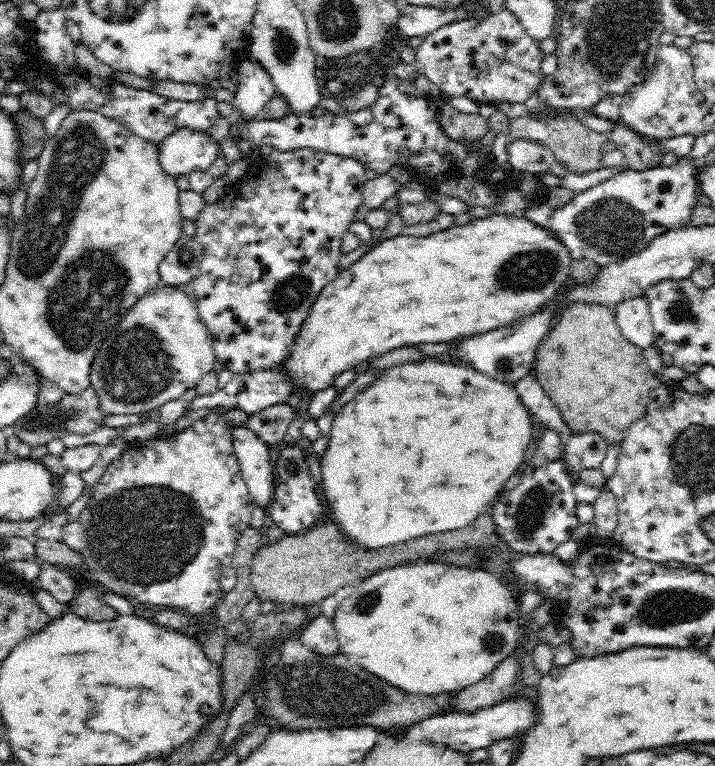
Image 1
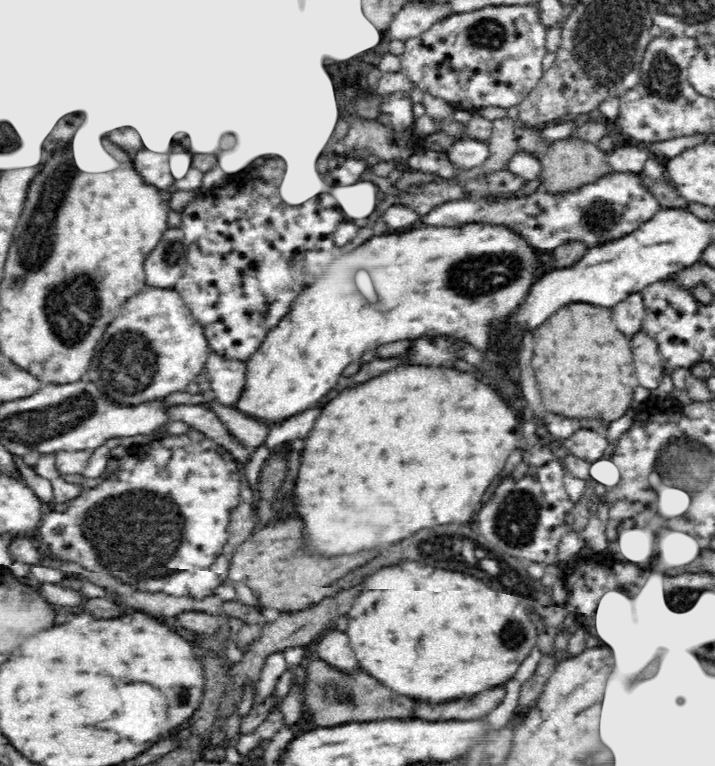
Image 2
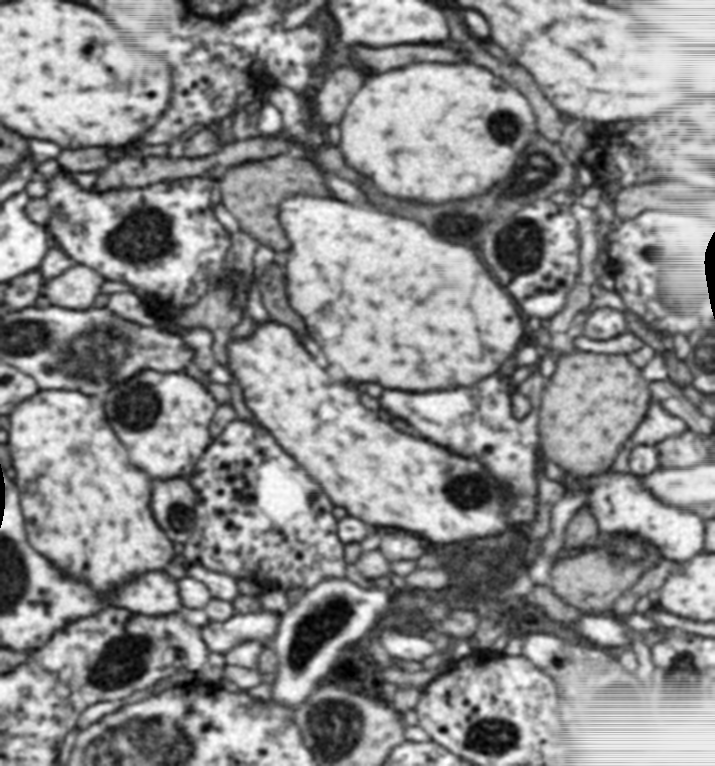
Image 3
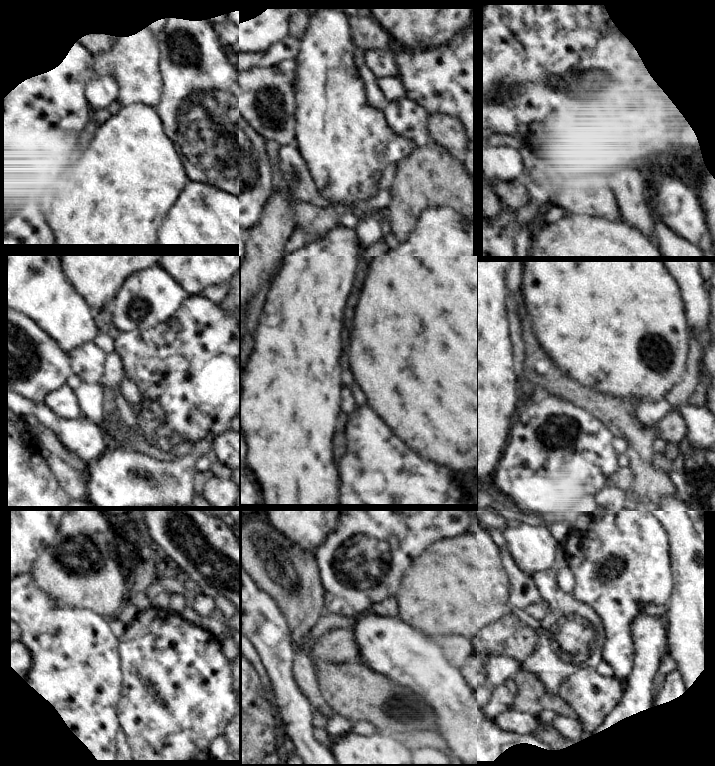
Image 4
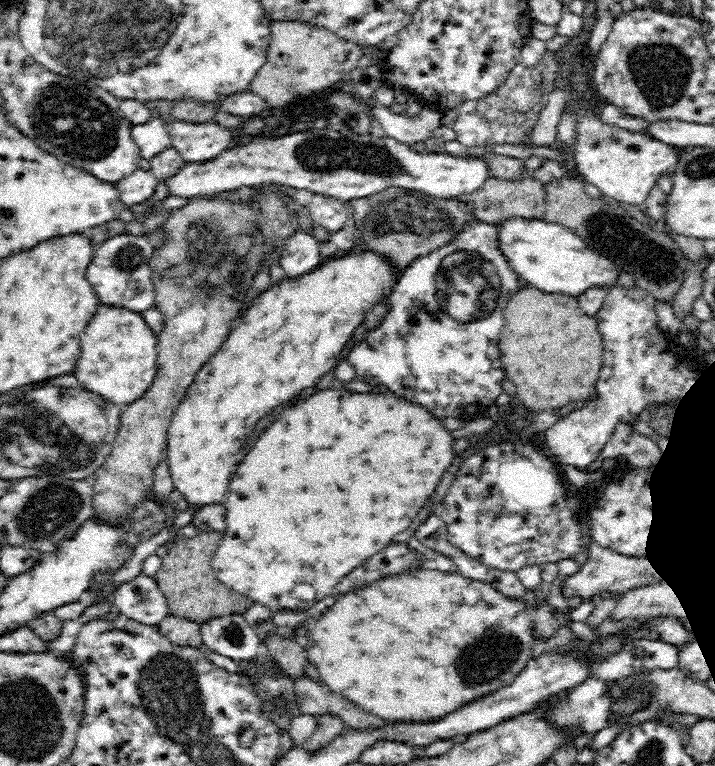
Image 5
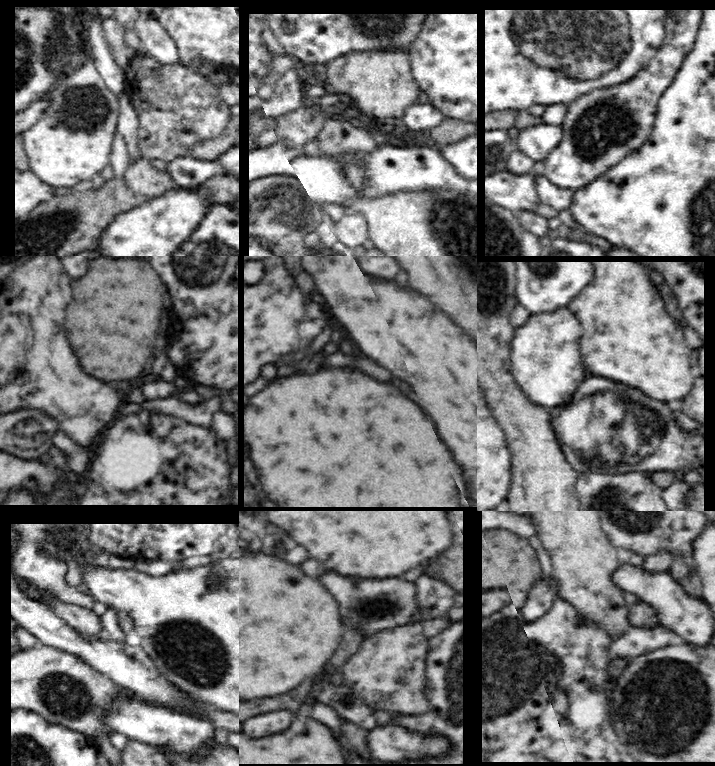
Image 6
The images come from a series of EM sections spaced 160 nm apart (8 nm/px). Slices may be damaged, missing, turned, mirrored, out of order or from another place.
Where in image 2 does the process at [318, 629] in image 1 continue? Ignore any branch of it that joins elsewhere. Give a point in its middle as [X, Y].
[334, 648]

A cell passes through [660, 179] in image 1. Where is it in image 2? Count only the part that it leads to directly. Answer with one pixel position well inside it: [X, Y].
[617, 205]

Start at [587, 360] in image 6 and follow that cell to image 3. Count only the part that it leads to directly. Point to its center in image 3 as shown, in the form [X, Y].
[91, 510]

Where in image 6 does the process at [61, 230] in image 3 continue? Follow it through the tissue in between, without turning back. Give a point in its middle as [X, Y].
[691, 620]

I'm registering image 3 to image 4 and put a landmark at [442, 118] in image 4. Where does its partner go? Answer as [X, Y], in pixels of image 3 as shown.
[197, 146]

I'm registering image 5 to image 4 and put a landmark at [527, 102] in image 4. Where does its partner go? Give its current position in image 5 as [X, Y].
[197, 702]

